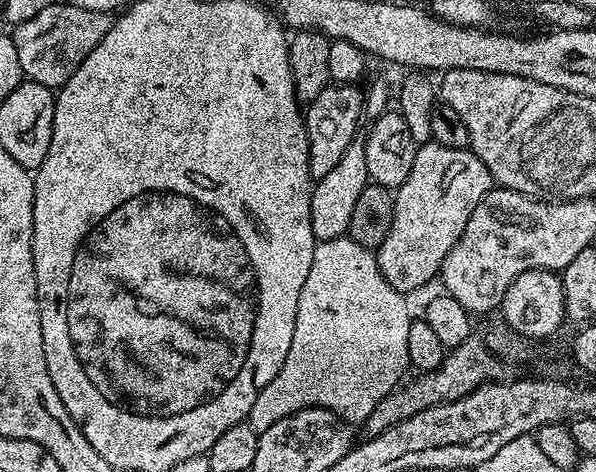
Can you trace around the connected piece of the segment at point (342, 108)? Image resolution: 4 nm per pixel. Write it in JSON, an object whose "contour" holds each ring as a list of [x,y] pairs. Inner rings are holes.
{"contour":[[[330,84],[315,96],[303,110],[305,131],[309,137],[309,176],[316,180],[327,176],[343,156],[347,144],[358,137],[361,118],[365,114],[365,96],[357,84]]]}

